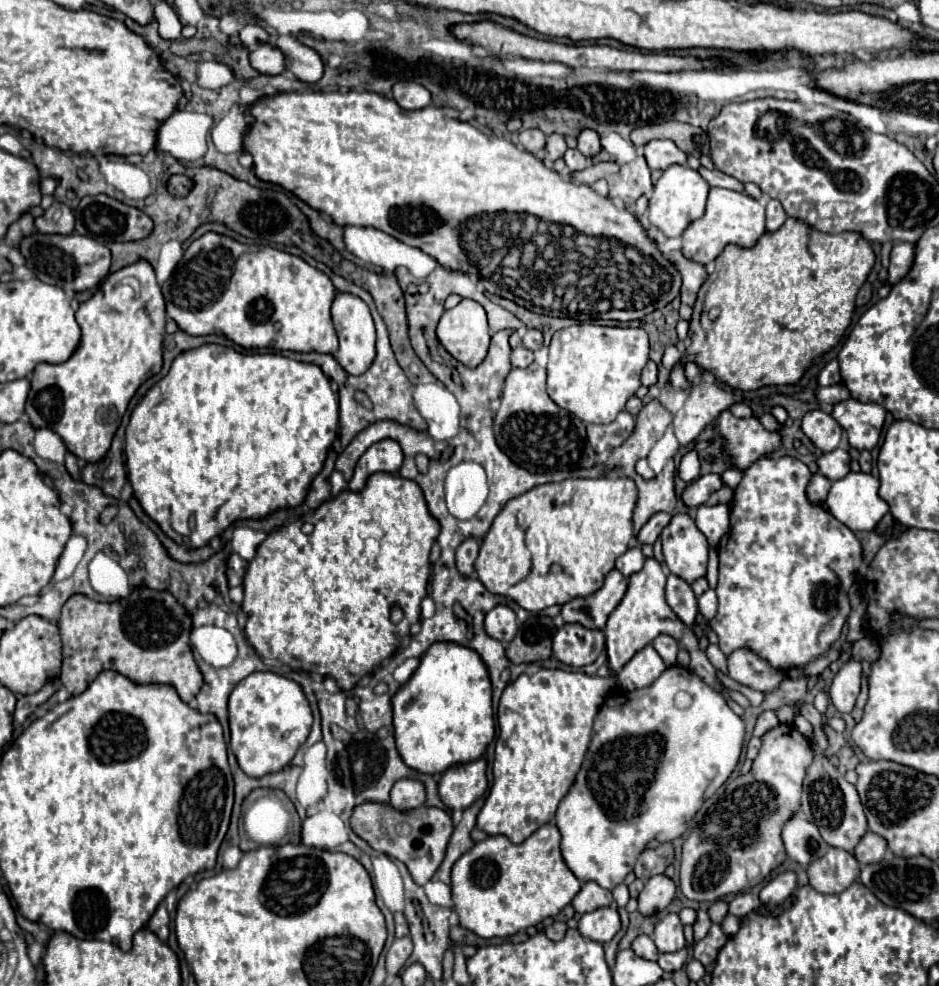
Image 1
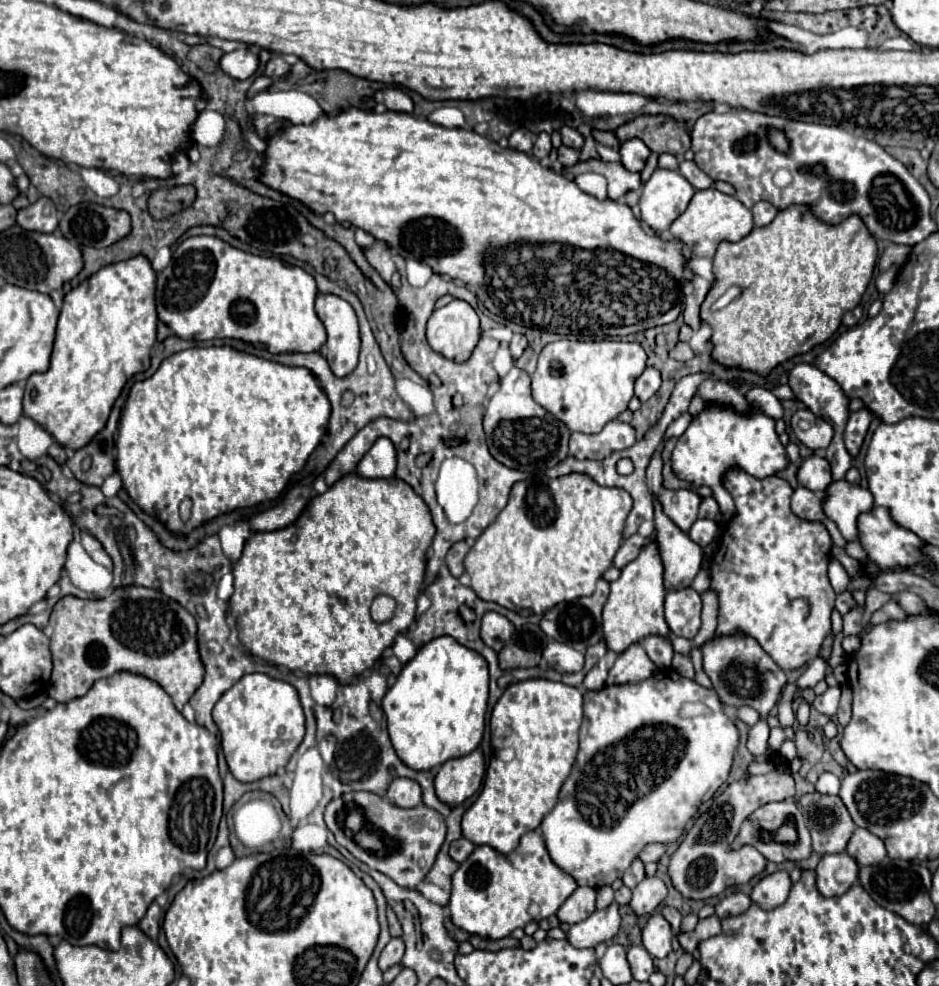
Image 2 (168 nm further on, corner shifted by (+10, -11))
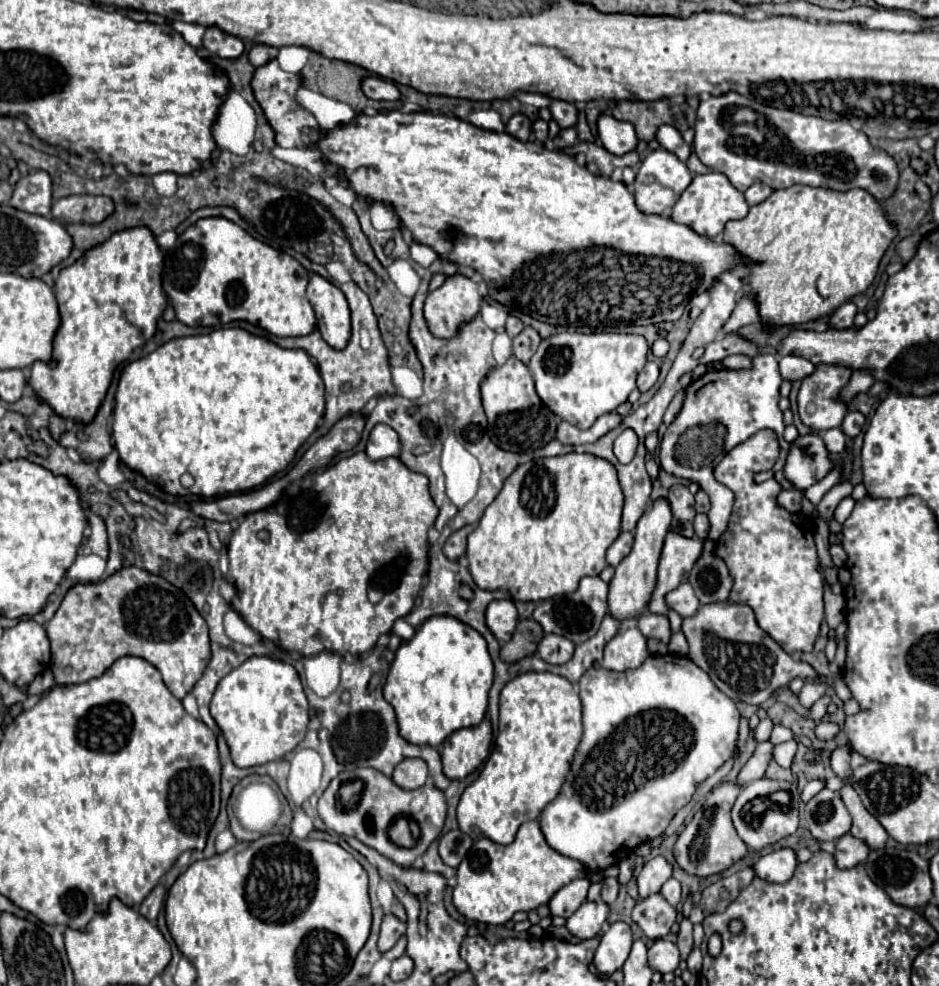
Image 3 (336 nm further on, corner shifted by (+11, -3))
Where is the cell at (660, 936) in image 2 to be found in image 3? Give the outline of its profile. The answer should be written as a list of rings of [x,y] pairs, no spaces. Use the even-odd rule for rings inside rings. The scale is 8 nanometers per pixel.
[[[655,893],[647,899],[639,899],[633,907],[633,921],[643,929],[649,939],[663,939],[675,923],[675,907],[661,895]]]

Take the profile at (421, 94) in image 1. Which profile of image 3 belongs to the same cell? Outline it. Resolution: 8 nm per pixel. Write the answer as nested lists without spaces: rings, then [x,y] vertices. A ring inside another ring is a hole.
[[[371,75],[361,81],[361,89],[369,99],[383,99],[383,101],[395,101],[399,99],[399,91],[393,81],[387,81],[383,77]]]

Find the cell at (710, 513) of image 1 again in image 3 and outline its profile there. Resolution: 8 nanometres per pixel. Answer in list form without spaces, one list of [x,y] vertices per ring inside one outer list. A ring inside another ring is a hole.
[[[699,513],[699,515],[695,517],[695,535],[697,535],[699,539],[705,539],[707,533],[709,533],[709,519],[707,519],[707,515]]]

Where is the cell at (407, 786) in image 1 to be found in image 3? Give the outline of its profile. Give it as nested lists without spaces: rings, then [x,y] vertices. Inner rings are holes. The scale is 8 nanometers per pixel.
[[[407,757],[395,767],[391,777],[403,789],[417,789],[417,787],[425,785],[427,775],[429,775],[429,771],[427,771],[427,763],[423,759]]]

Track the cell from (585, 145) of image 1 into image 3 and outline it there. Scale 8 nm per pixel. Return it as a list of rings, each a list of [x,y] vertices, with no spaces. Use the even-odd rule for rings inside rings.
[[[551,101],[551,115],[559,123],[561,129],[565,127],[575,127],[577,123],[577,107],[567,101]]]

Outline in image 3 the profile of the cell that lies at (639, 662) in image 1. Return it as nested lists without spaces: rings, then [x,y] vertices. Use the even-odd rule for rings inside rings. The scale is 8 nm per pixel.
[[[633,627],[617,633],[605,645],[605,657],[601,661],[601,667],[611,671],[625,671],[629,667],[639,667],[647,657],[647,639],[637,627]]]

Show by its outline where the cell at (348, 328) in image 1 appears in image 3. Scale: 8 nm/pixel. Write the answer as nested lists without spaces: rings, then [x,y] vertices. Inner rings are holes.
[[[319,273],[309,275],[307,285],[307,299],[317,315],[317,329],[321,331],[323,339],[341,349],[349,341],[349,305],[341,289],[321,277]]]

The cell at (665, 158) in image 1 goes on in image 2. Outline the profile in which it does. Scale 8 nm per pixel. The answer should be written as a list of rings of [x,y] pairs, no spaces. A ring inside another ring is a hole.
[[[630,139],[622,143],[620,151],[622,151],[622,165],[628,171],[642,171],[650,157],[650,149],[640,139]]]

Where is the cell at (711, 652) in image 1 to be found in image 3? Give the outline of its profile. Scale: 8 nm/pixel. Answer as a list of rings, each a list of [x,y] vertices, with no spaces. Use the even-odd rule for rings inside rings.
[[[675,631],[671,635],[671,641],[669,641],[669,651],[675,653],[675,655],[687,655],[687,641],[685,641],[685,635],[681,631]]]

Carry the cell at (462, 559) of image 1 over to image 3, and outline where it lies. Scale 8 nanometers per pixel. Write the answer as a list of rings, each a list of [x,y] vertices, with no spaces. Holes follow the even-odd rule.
[[[465,525],[465,527],[461,527],[459,531],[455,531],[449,539],[447,539],[447,543],[445,543],[445,547],[443,547],[443,553],[451,559],[451,561],[457,561],[461,555],[465,555],[465,547],[467,547],[467,535],[473,531],[473,525]]]

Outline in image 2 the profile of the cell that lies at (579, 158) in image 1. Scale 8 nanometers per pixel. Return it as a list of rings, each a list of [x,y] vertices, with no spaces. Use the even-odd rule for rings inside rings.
[[[562,145],[562,147],[558,149],[558,161],[560,161],[564,167],[572,167],[572,165],[578,163],[578,153],[576,153],[574,149]]]

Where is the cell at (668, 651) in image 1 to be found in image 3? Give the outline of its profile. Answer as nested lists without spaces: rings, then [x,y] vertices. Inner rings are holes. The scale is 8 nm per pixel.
[[[643,611],[637,619],[637,627],[647,639],[659,639],[663,643],[669,643],[671,629],[669,629],[667,615],[657,615],[657,613],[651,613],[651,611]]]

